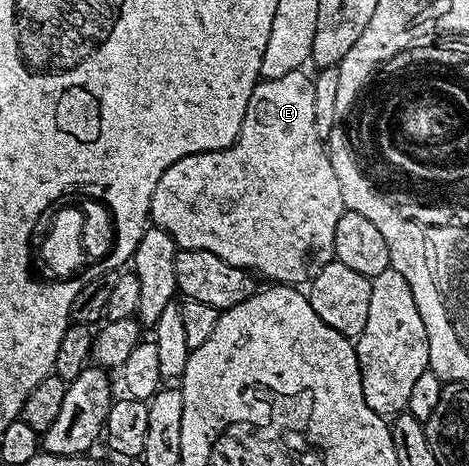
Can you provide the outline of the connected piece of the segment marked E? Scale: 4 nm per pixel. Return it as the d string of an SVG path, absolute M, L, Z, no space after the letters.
M305 69L293 70L279 78L262 78L252 92L252 100L248 100L248 112L244 112L244 124L238 133L238 139L223 150L204 150L201 154L184 156L176 160L160 176L156 184L156 192L150 197L149 221L159 226L177 246L184 250L203 250L220 256L220 260L228 260L236 268L249 270L255 276L270 278L274 284L306 284L315 278L320 268L327 266L334 258L334 237L336 236L336 220L340 220L343 212L342 189L340 180L336 180L336 172L330 163L330 155L324 145L324 139L316 132L316 88L314 78L306 75Z

